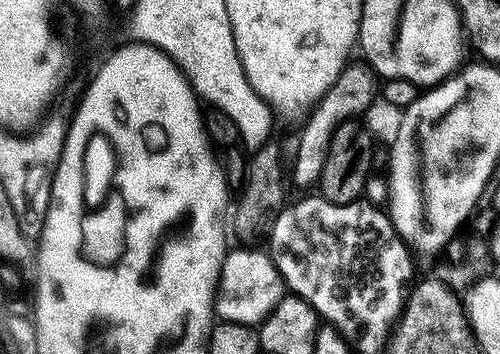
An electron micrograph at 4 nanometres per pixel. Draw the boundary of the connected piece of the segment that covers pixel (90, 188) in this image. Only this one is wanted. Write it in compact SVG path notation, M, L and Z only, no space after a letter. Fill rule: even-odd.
M103 133L91 136L83 160L83 201L89 210L84 217L79 217L79 257L91 261L91 265L104 265L127 253L127 237L123 235L124 222L115 221L115 203L111 199L106 201L114 184L117 165L118 158L108 137ZM105 201L101 209L95 210Z

